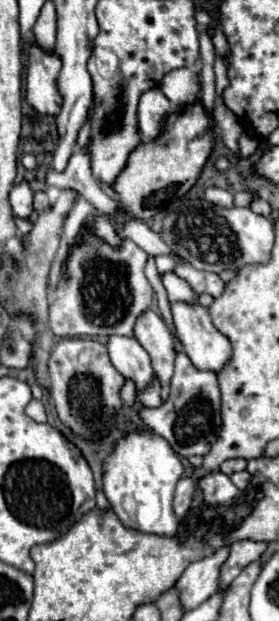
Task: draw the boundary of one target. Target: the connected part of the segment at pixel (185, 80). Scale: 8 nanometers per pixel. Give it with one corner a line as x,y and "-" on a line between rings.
178,68
168,72
162,82
160,90
166,94
166,98
172,102
172,106
182,108
198,102
200,98
200,74
192,68

